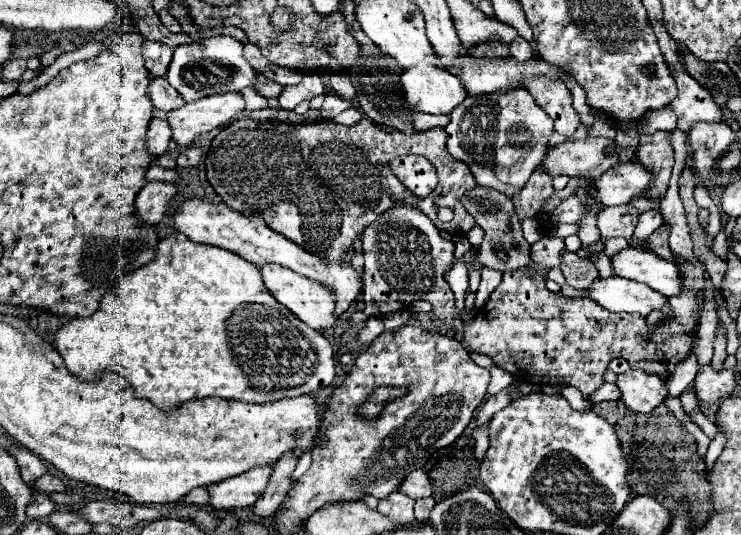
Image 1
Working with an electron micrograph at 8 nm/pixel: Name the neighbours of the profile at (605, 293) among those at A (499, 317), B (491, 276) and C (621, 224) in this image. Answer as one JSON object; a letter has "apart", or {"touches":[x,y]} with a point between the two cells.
{"A":{"touches":[613,311]},"B":"apart","C":"apart"}

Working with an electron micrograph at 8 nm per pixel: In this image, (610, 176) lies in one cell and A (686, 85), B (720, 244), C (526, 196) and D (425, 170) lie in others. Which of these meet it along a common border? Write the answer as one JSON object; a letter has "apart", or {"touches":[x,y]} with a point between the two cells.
{"A":"apart","B":"apart","C":"apart","D":"apart"}

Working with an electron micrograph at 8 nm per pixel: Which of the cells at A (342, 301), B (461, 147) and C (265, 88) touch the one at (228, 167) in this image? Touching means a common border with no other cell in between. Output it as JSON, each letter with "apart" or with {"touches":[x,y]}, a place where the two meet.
{"A":{"touches":[281,233]},"B":{"touches":[457,159]},"C":"apart"}

